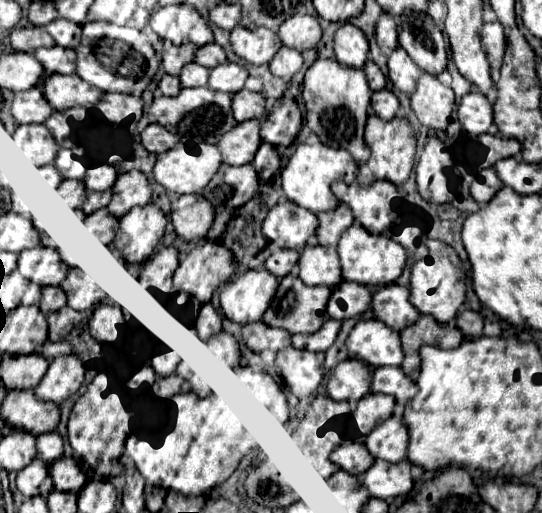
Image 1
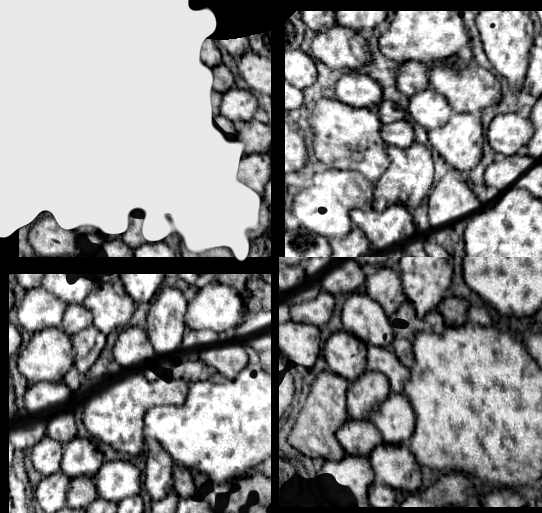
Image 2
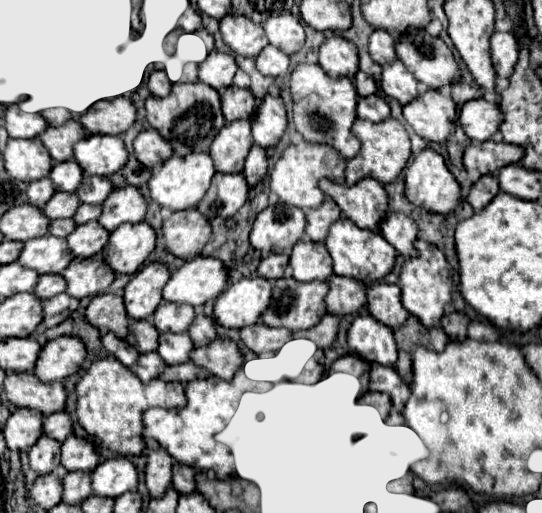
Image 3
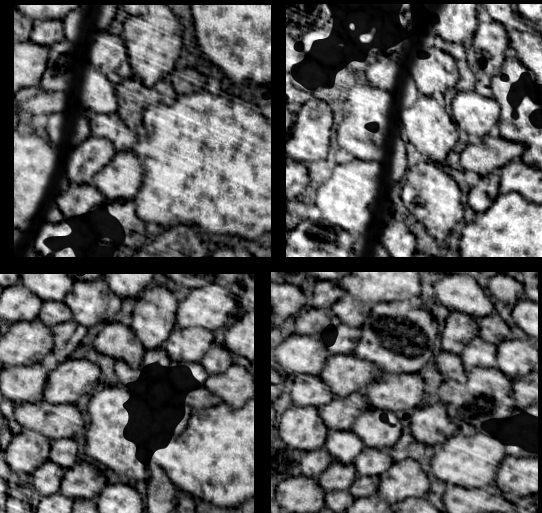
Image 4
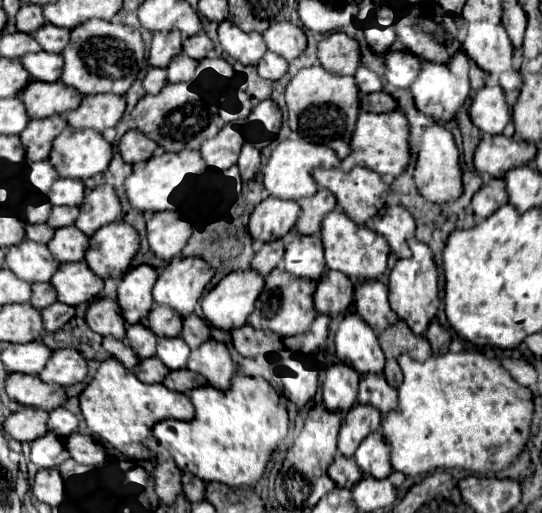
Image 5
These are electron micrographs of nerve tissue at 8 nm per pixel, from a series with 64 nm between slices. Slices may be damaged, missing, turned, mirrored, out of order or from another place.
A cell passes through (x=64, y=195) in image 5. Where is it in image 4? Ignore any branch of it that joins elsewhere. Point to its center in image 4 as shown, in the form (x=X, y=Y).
(x=371, y=463)

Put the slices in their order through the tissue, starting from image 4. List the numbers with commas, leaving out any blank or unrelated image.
4, 2, 3, 1, 5

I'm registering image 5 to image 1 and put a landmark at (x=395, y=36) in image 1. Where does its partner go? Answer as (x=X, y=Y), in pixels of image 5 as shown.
(x=398, y=40)

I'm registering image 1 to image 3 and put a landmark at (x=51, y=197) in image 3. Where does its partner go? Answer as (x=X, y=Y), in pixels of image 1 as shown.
(x=61, y=185)

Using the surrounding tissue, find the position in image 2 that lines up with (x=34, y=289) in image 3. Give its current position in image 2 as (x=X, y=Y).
(x=58, y=323)

